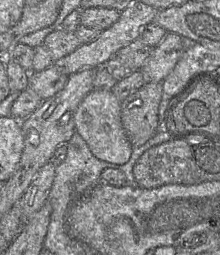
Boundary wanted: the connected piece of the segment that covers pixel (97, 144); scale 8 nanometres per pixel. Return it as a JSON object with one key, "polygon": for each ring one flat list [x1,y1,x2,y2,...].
{"polygon":[[93,89,79,104,74,114,75,130,86,141,92,154,114,164,125,164,133,151,121,122,121,102,111,90]]}

